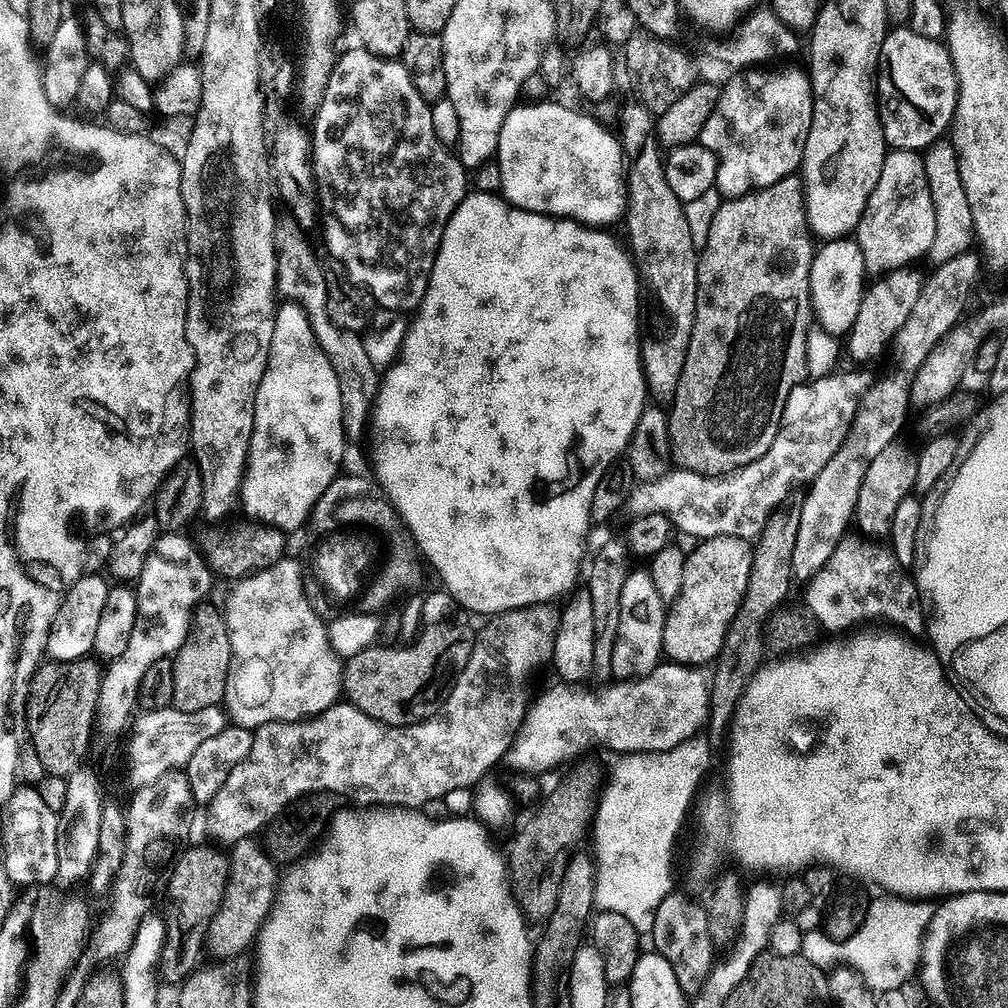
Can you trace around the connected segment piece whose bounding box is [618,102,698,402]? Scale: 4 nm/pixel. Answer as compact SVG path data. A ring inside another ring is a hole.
M639 102L624 104L620 108L620 128L618 139L620 151L626 157L624 175L624 194L626 197L626 221L628 220L627 247L640 278L642 307L640 310L640 361L651 396L656 402L671 401L676 393L678 378L686 360L686 350L690 342L690 330L695 314L696 264L698 248L692 242L690 227L687 226L684 204L666 186L664 181L664 161L658 147L656 120L653 112Z

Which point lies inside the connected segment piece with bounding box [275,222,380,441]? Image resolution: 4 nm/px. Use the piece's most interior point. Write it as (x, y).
(298, 279)

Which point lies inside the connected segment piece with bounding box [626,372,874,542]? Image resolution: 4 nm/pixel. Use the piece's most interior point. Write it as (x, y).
(819, 414)

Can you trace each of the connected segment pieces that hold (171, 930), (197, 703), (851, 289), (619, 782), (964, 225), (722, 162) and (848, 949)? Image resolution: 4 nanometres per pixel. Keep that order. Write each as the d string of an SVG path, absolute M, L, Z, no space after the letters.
M196 844L188 848L176 860L168 876L168 896L172 901L166 913L165 940L161 948L159 967L188 970L197 963L200 951L205 951L210 922L218 914L218 906L228 885L230 856L223 847L211 848L208 844Z
M211 602L197 604L192 612L190 630L186 634L180 649L178 649L175 656L171 657L171 662L174 666L174 698L172 699L171 707L183 712L193 712L194 710L202 710L206 706L220 704L223 701L224 691L226 690L226 674L230 670L231 653L230 634L228 633L223 613L214 610Z
M855 239L825 240L815 249L810 266L810 298L812 299L812 314L819 327L827 330L831 336L843 337L852 327L854 318L858 314L858 306L862 306L865 287L864 259L862 258L862 250L856 244Z
M697 734L665 752L629 752L621 755L608 776L604 793L601 791L595 801L594 815L590 820L593 840L591 851L596 865L595 907L606 912L621 912L637 934L651 933L653 912L658 902L673 891L672 847L680 836L680 827L690 820L701 787L700 779L708 768L707 739L707 735Z
M951 139L936 140L931 147L925 149L923 157L935 212L934 242L931 244L926 258L927 261L931 261L930 264L933 267L936 267L957 257L960 253L969 251L972 240L974 242L975 228L973 214L966 199L965 187L962 186L961 174L958 170L957 150Z
M744 70L727 85L723 85L718 102L706 122L700 126L698 143L710 150L716 159L714 187L721 197L745 195L757 188L765 188L795 173L804 159L806 134L812 125L812 90L796 76L766 76L758 70Z
M880 894L880 897L869 904L866 912L864 910L855 931L839 943L838 948L844 958L843 963L847 967L855 969L866 982L868 988L875 993L900 989L903 982L913 977L917 971L925 930L933 918L934 912L935 905L931 901L893 894Z

